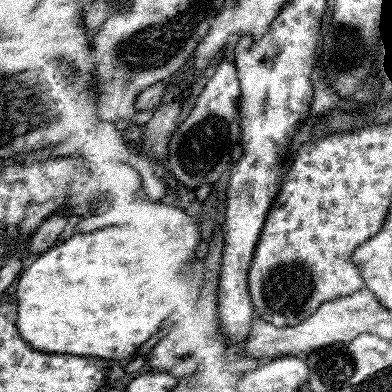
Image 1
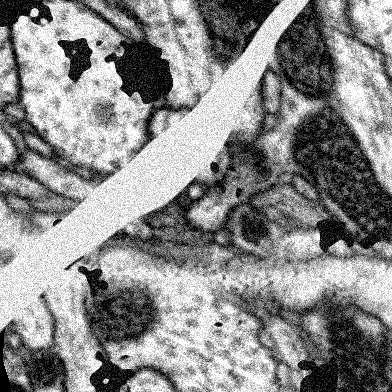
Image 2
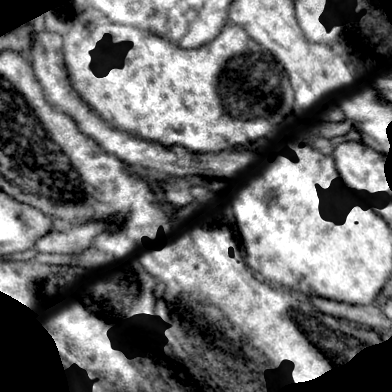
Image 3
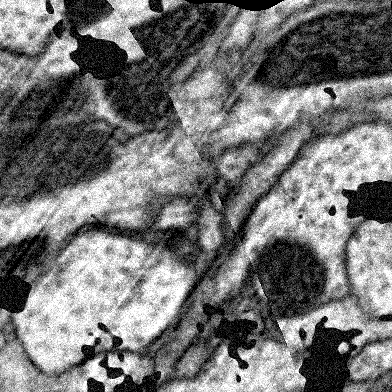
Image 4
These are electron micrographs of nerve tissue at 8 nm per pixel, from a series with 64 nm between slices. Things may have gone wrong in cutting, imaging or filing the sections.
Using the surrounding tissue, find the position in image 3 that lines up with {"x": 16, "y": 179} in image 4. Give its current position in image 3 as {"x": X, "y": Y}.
{"x": 251, "y": 369}

